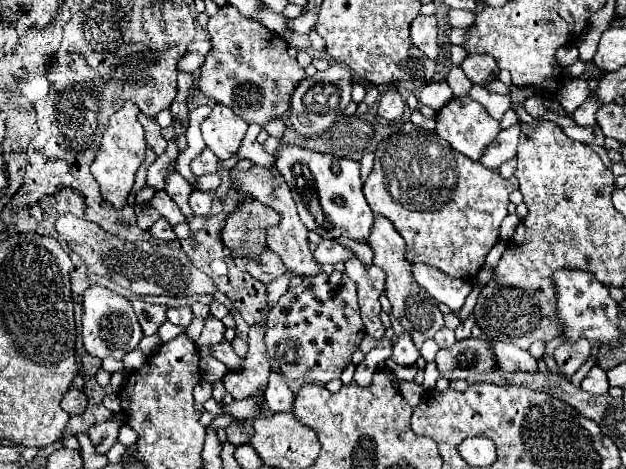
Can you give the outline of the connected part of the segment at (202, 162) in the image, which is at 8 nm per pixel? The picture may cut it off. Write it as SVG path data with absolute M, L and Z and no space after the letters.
M205 149L193 163L191 163L191 171L201 177L201 175L207 175L207 173L215 173L217 171L217 157L213 155L213 151Z

